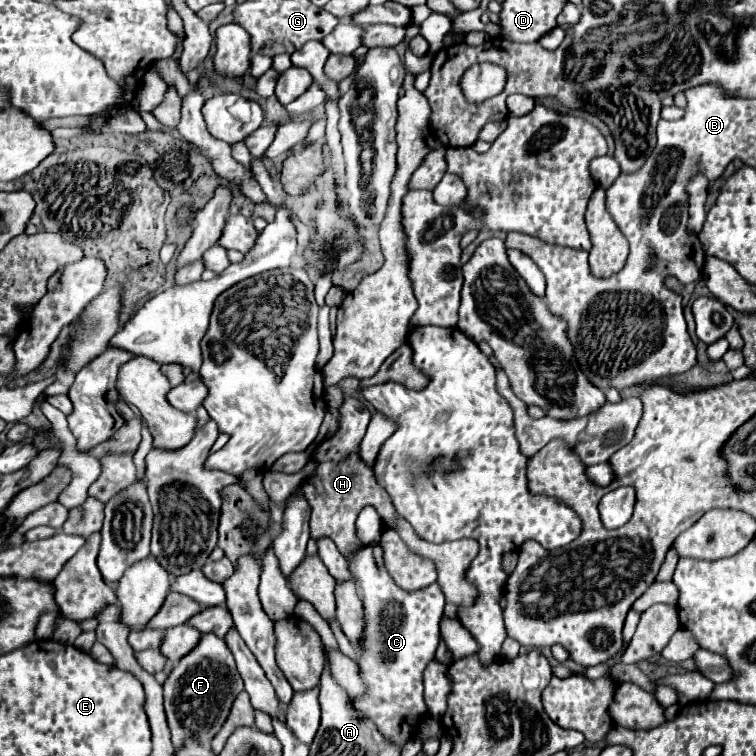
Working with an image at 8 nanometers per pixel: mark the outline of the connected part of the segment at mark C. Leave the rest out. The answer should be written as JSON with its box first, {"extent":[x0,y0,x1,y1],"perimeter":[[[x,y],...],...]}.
{"extent":[348,544,446,746],"perimeter":[[[380,544],[364,546],[352,560],[348,560],[348,566],[360,586],[366,618],[366,640],[360,648],[362,654],[358,666],[368,692],[362,698],[354,698],[354,704],[374,720],[378,730],[390,742],[404,746],[426,712],[422,672],[428,662],[434,660],[440,642],[440,618],[446,604],[444,592],[440,592],[436,582],[414,592],[402,590],[384,568]]]}

